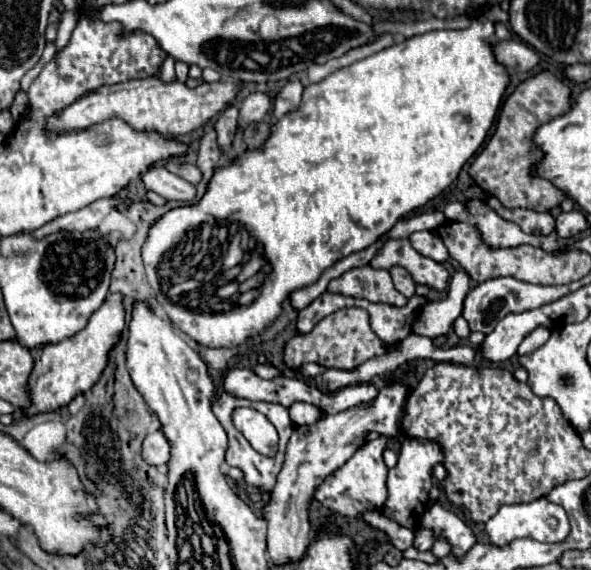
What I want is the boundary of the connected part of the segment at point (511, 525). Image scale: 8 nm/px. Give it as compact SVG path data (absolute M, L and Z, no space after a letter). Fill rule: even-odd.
M541 498L541 500L533 500L529 504L501 506L499 512L485 524L485 532L491 540L491 544L495 544L495 546L505 546L515 538L533 538L537 542L563 542L569 534L569 520L567 520L567 514L561 506L549 502L547 498ZM547 516L555 516L559 520L559 526L549 528L549 524L545 522Z

